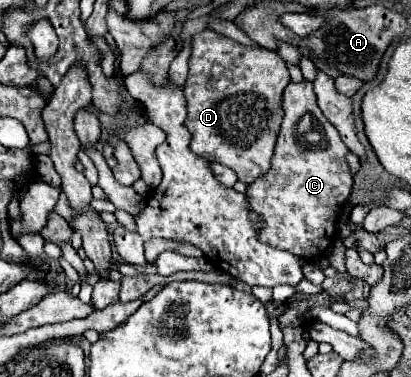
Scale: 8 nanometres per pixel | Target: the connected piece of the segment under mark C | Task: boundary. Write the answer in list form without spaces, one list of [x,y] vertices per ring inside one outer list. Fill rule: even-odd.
[[[290,83],[284,91],[284,121],[272,167],[246,189],[248,209],[260,217],[258,241],[304,259],[316,251],[326,253],[338,235],[338,215],[352,191],[346,153],[338,131],[316,103],[312,83]]]

